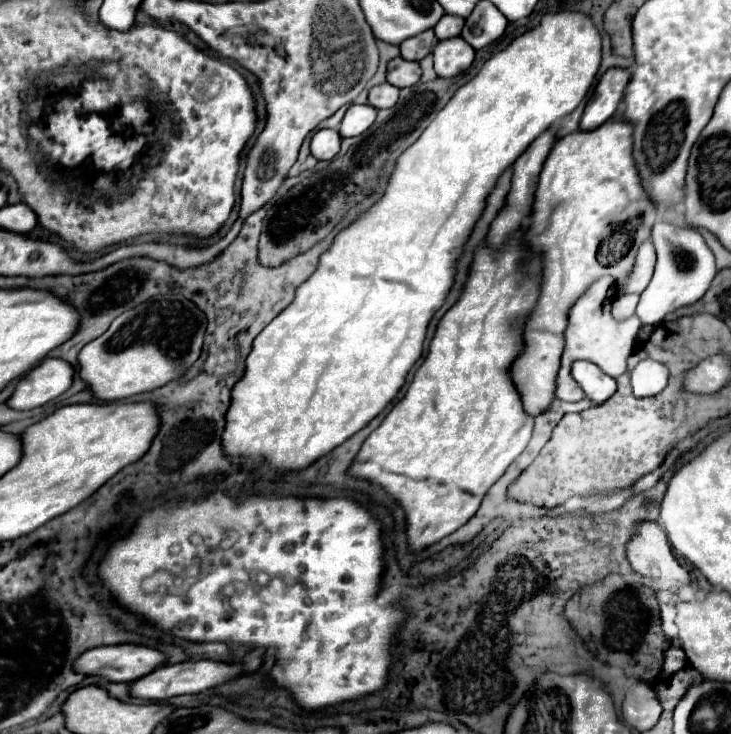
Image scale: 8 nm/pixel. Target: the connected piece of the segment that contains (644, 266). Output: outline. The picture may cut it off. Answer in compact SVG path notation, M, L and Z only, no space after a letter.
M645 242L639 248L639 254L637 254L637 260L635 260L635 266L633 266L633 274L631 274L631 278L629 278L623 294L631 294L631 292L641 294L647 288L651 276L653 276L655 264L656 252L654 246L651 242Z

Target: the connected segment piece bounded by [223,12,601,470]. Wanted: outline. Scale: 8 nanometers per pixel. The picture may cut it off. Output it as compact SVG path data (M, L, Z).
M553 12L553 14L545 14L541 18L539 26L517 36L505 50L493 54L483 64L479 74L453 94L453 98L447 102L447 106L425 128L421 138L397 158L397 166L391 174L385 196L375 206L371 206L367 212L363 212L351 226L347 226L345 230L341 230L337 234L333 246L321 256L319 268L315 270L315 274L305 282L305 286L301 286L297 290L295 302L291 306L287 306L287 310L283 310L283 314L279 314L279 318L275 318L275 322L271 322L271 326L267 326L259 334L259 338L255 338L253 350L247 356L245 376L235 384L235 388L231 392L233 400L231 400L231 410L227 412L227 426L223 432L223 448L225 448L227 458L237 460L243 456L263 456L271 464L275 464L279 470L301 470L301 468L309 466L311 462L315 462L317 458L321 458L323 454L331 452L333 446L339 446L341 442L351 438L351 434L359 432L371 418L375 418L393 400L397 390L405 384L405 376L407 376L409 368L421 356L427 324L429 324L431 316L435 314L435 310L441 308L441 304L445 302L445 296L449 294L449 290L453 286L455 262L461 254L461 248L463 248L467 236L471 234L475 222L479 220L479 216L485 208L485 198L493 190L499 174L503 170L507 170L509 166L513 166L513 162L523 154L523 150L541 132L545 132L553 122L557 122L557 118L567 116L569 112L573 112L579 106L579 102L587 96L587 92L589 92L589 88L599 72L599 66L601 66L601 34L595 28L593 20L583 12Z

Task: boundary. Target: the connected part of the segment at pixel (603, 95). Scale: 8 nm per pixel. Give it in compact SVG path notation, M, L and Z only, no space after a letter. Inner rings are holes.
M609 68L603 74L593 96L587 102L585 114L581 118L581 130L593 130L615 114L619 102L623 100L623 92L629 84L629 78L631 72L625 68Z

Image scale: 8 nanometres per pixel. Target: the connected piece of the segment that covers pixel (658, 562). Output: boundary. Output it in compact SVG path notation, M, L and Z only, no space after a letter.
M645 520L645 522L637 524L635 534L627 542L627 558L629 558L631 566L633 566L633 570L639 572L641 576L651 578L655 582L655 588L659 588L659 590L677 592L689 580L687 570L681 568L679 562L675 560L675 556L673 556L673 552L669 548L669 542L667 542L667 534L659 526L659 522Z

